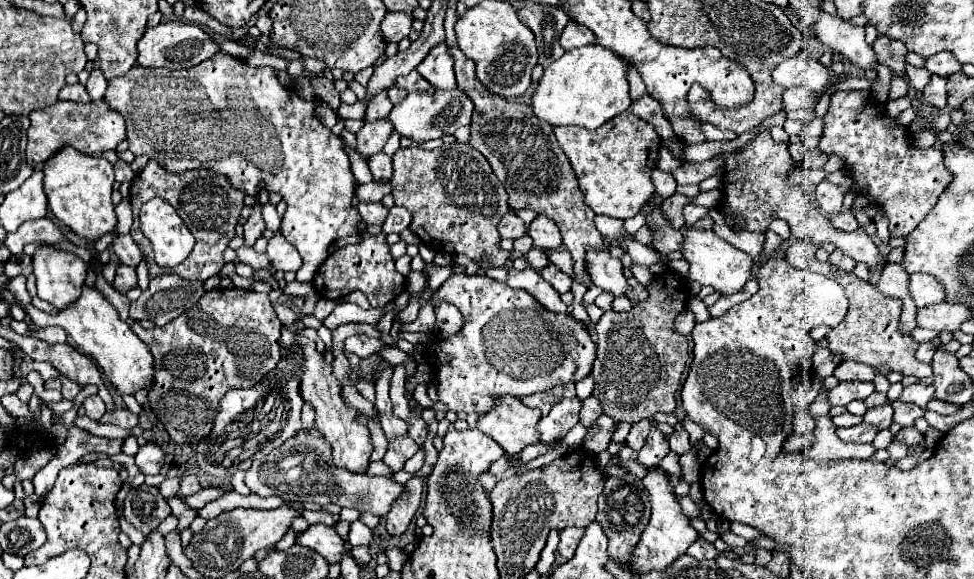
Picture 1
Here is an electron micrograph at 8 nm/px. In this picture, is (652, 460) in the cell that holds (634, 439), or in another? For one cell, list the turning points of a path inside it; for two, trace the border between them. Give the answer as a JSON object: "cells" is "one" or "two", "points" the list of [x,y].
{"cells":"two","points":[[638,452],[643,448],[643,445],[645,444],[645,441],[647,440],[649,433],[651,432],[652,426],[655,424]]}

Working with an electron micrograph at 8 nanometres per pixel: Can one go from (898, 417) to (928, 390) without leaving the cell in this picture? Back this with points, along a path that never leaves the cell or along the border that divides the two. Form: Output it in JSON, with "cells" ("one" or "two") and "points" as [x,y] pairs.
{"cells":"two","points":[[900,400],[904,401],[905,403],[912,403],[913,405],[916,405],[917,407],[920,407],[924,410]]}

